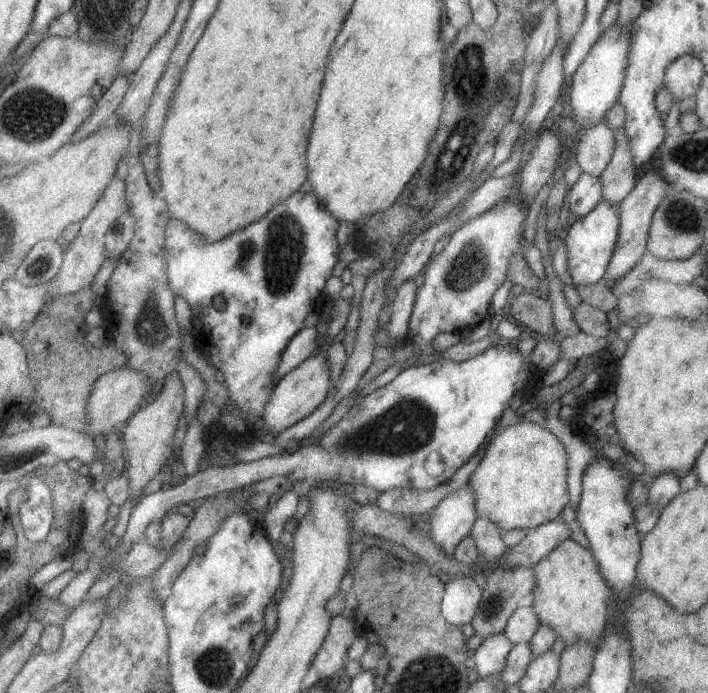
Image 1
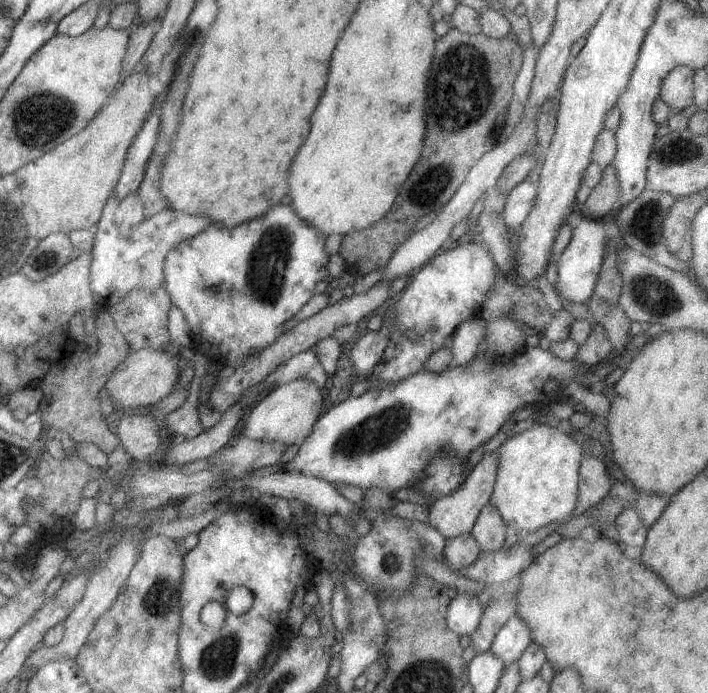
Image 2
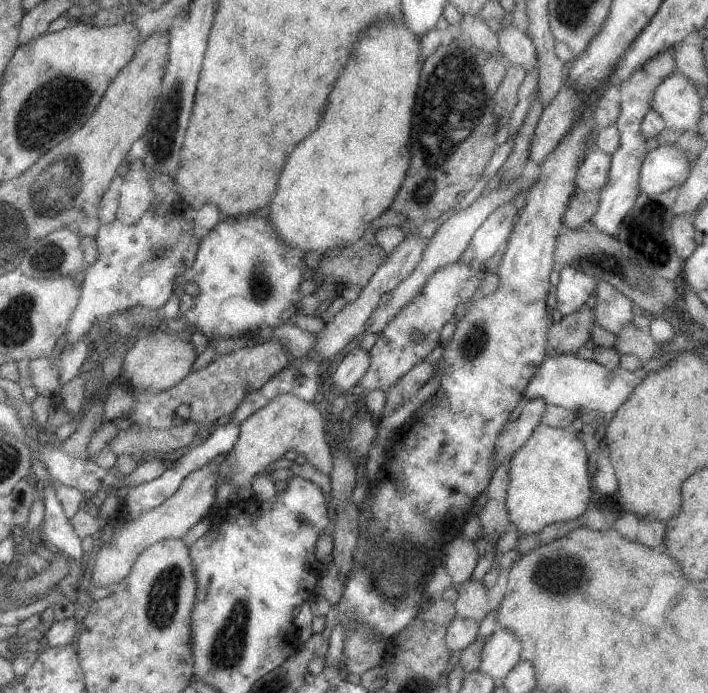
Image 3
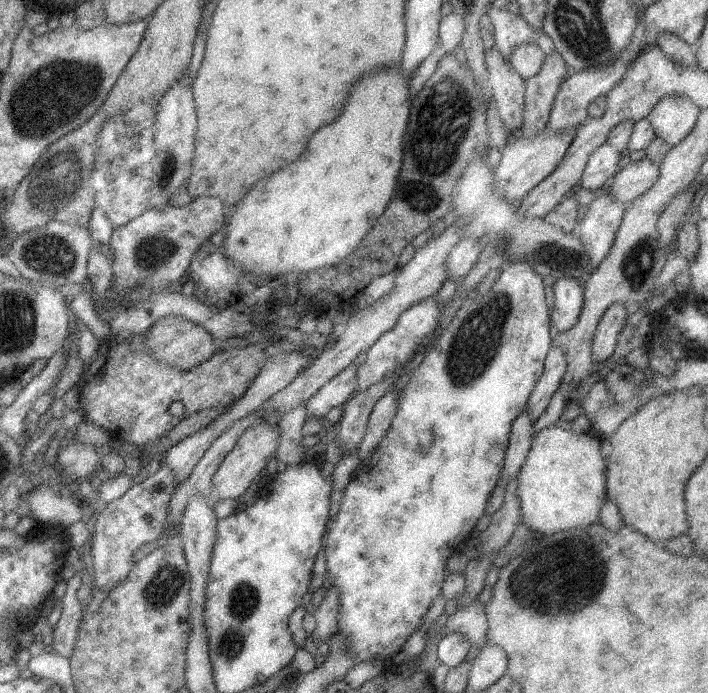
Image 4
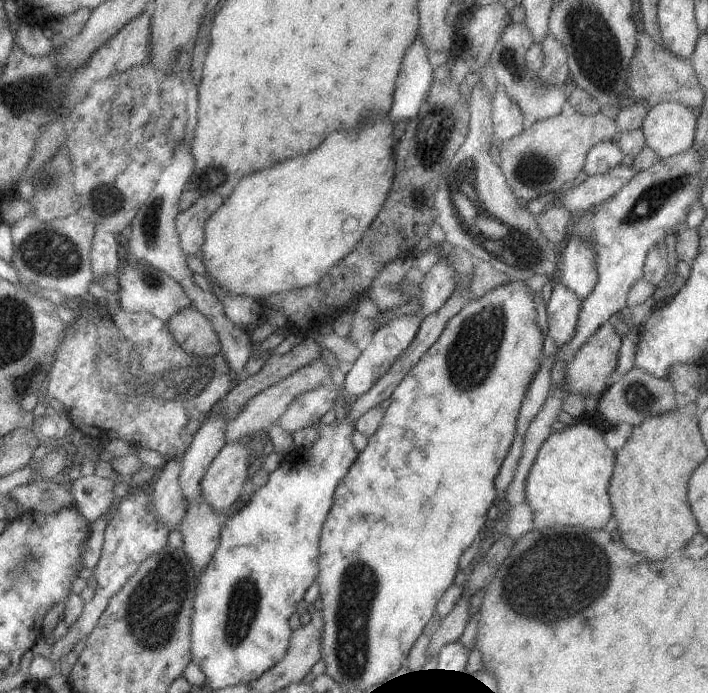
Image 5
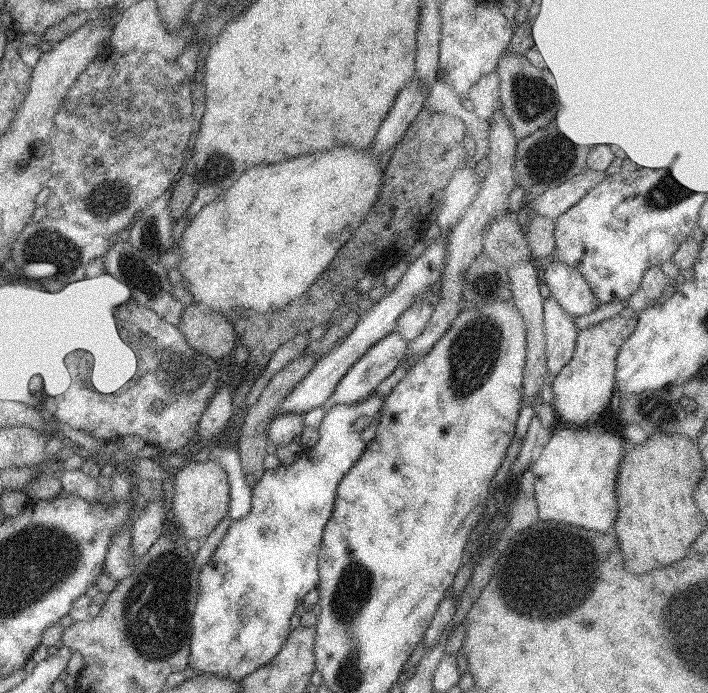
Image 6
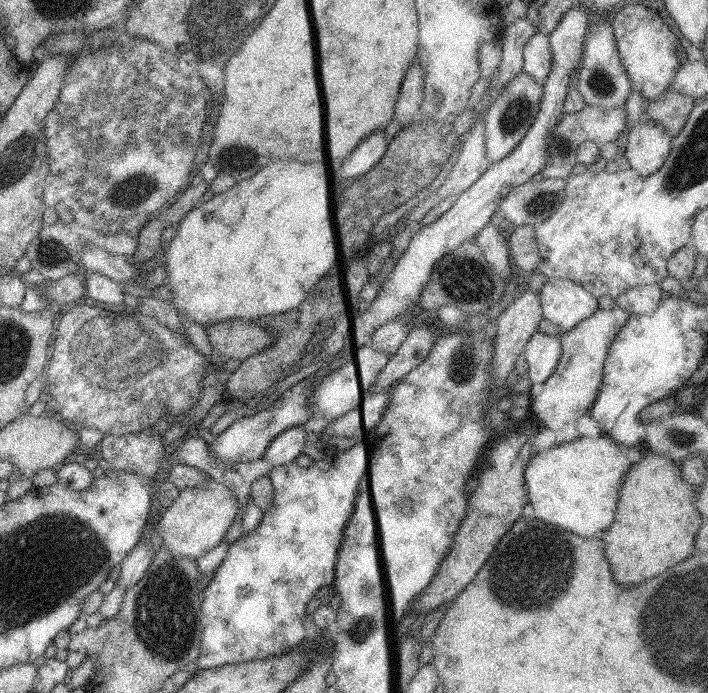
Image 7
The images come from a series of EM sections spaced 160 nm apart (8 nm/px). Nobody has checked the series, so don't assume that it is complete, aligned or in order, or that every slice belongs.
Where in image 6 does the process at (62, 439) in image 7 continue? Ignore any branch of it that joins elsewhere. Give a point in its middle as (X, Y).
(26, 446)

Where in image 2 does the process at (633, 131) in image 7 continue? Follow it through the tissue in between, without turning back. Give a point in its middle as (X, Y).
(677, 92)

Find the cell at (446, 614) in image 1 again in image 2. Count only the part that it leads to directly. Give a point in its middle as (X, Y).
(465, 611)

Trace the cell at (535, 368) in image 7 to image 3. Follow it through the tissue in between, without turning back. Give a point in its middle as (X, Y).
(575, 286)

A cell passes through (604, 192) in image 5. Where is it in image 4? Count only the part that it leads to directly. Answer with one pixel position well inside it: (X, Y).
(636, 178)

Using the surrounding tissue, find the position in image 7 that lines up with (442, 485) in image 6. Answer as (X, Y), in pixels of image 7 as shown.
(435, 486)

